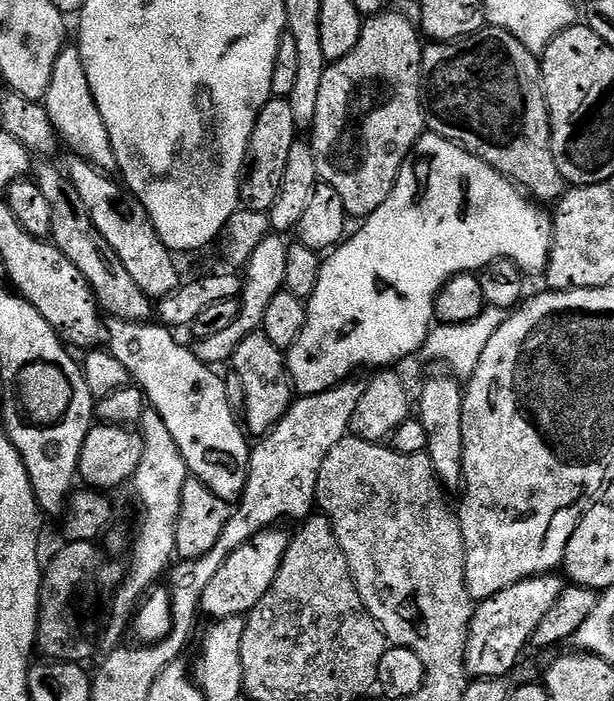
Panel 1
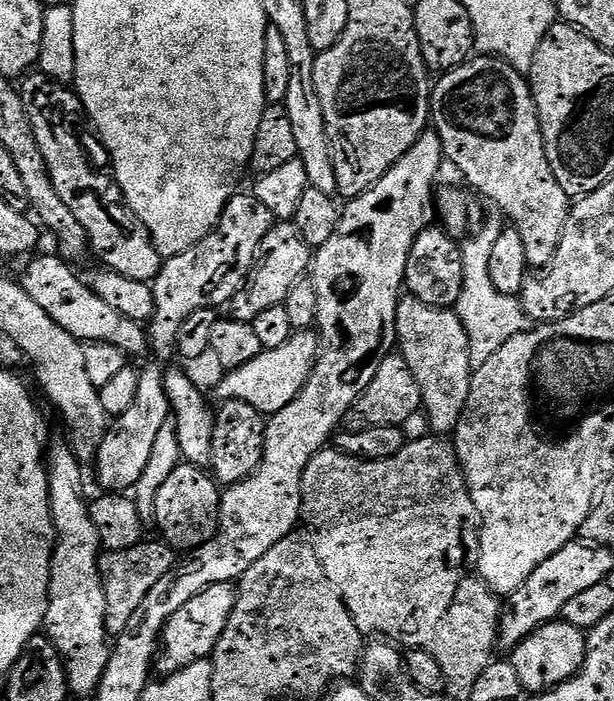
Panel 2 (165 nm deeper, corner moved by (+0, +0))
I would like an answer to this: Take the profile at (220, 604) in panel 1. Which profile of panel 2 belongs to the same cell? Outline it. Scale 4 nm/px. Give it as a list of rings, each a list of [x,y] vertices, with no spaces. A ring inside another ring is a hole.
[[[215,584],[202,594],[190,598],[182,610],[174,613],[166,622],[162,647],[158,653],[158,668],[161,673],[177,672],[199,660],[207,660],[212,655],[214,646],[218,646],[218,638],[222,638],[222,630],[226,630],[226,622],[234,610],[237,589],[232,584]]]

